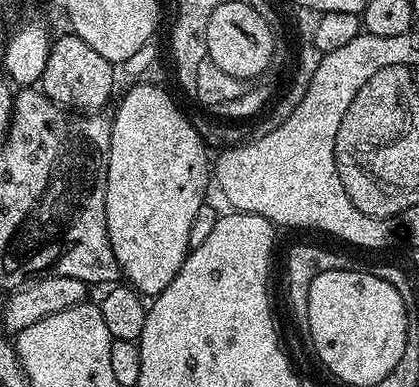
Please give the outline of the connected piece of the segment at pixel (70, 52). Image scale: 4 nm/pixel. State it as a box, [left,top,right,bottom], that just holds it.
[39,32,114,112]

